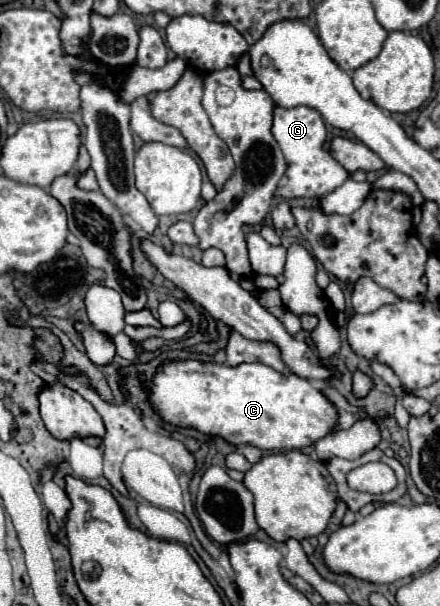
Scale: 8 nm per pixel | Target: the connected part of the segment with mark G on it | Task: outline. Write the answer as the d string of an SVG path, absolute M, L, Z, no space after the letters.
M295 106L295 108L275 108L273 112L273 136L279 142L285 160L289 164L289 170L285 172L285 178L279 180L277 194L285 200L291 198L323 198L325 194L333 192L339 188L347 178L349 172L333 160L333 156L325 150L325 140L327 140L327 130L323 124L323 118L317 110L309 106Z

